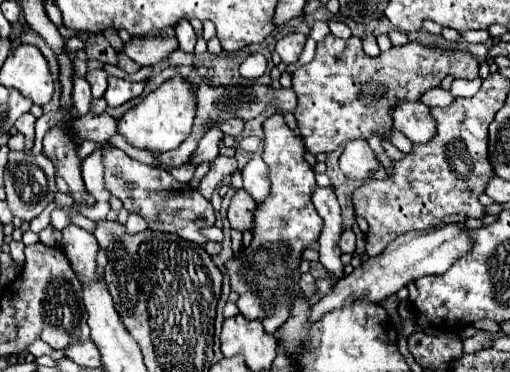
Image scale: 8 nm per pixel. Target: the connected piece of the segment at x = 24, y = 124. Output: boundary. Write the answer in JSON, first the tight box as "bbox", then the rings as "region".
{"bbox":[16,112,36,146],"region":[[[30,112],[22,114],[22,116],[16,120],[16,130],[26,136],[26,144],[28,144],[28,146],[30,146],[32,140],[34,140],[34,122],[36,122],[36,118],[34,118]]]}

